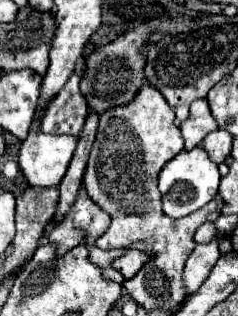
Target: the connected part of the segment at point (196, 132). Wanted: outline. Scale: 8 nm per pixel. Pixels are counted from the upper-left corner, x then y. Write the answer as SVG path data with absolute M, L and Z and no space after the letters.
M198 99L190 105L190 117L186 121L182 121L180 131L184 137L186 147L184 149L194 149L196 145L200 145L204 141L204 137L218 129L218 123L214 121L210 107L206 103L206 99Z

